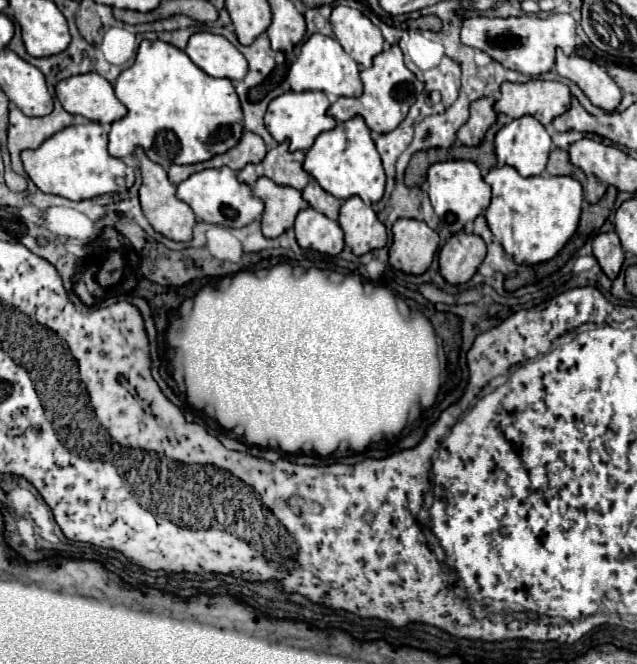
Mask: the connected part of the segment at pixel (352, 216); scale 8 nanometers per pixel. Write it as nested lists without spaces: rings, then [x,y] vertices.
[[[352,196],[342,204],[338,224],[344,232],[346,246],[356,256],[382,248],[388,242],[384,224],[378,220],[372,206],[364,204],[358,196]]]

